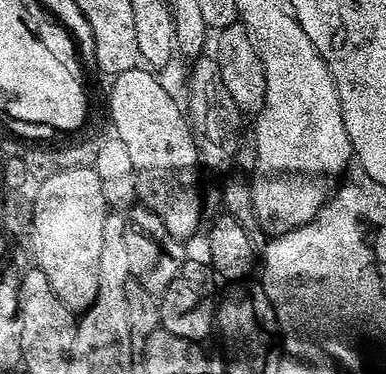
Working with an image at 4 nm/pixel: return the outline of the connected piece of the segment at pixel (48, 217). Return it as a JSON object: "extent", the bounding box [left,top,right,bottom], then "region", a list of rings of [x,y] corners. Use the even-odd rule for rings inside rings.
{"extent":[33,167,108,314],"region":[[[94,167],[60,169],[40,186],[33,204],[33,263],[44,270],[48,286],[52,286],[56,298],[60,298],[60,302],[64,302],[70,312],[81,314],[92,306],[92,302],[96,300],[96,286],[100,286],[100,246],[103,244],[100,237],[108,211],[104,190],[100,190],[100,178],[96,178]]]}

